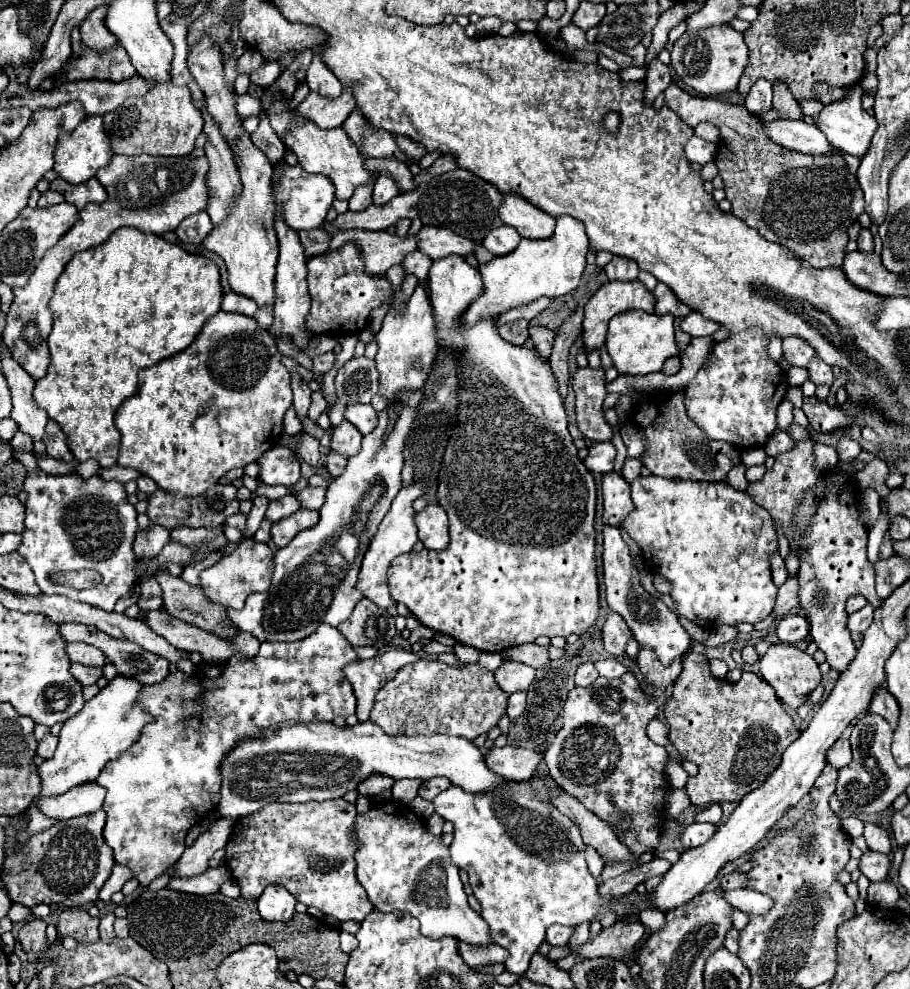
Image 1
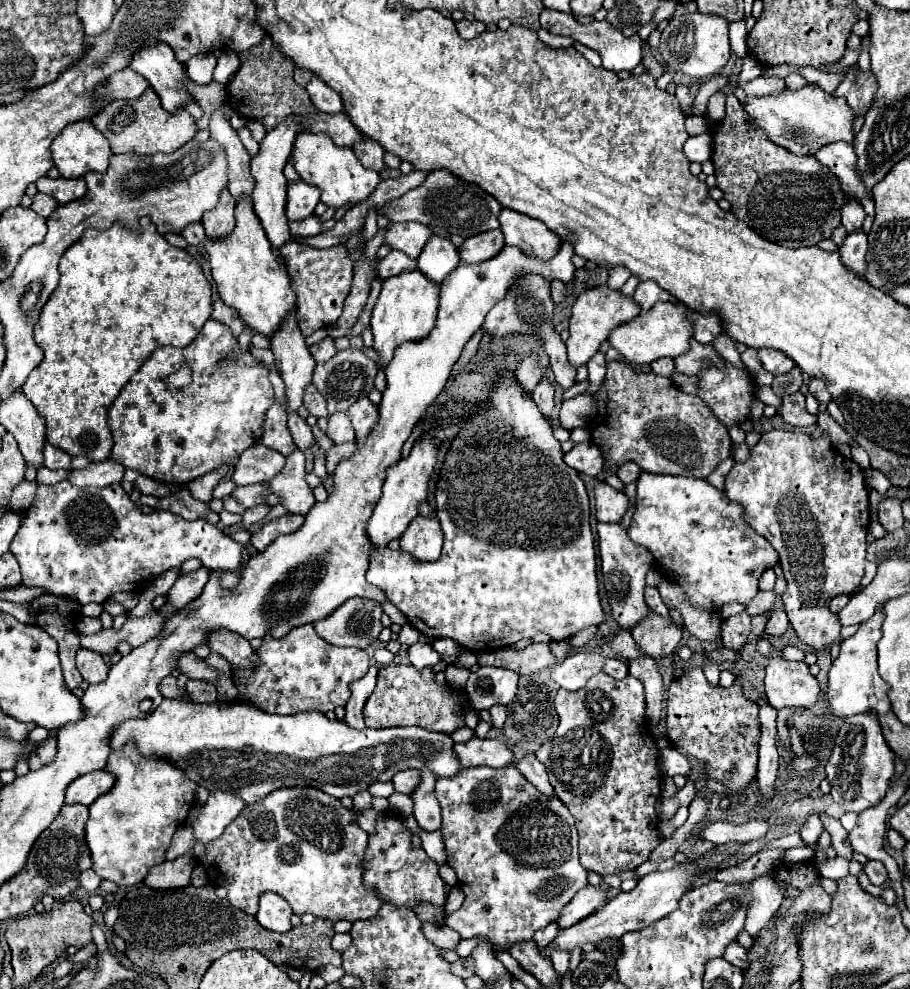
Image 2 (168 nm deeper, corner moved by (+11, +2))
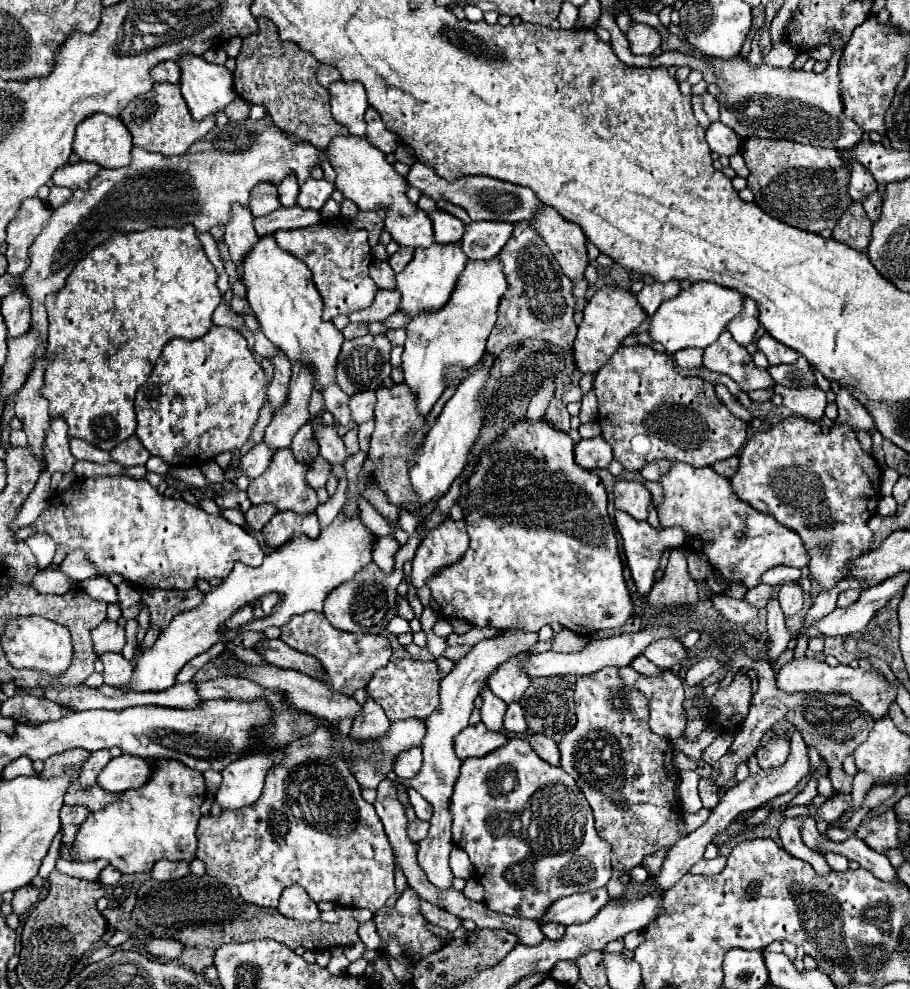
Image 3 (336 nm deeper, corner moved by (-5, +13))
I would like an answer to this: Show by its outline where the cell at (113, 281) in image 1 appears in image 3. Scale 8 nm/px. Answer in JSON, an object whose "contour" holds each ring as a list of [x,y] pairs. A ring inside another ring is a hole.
{"contour":[[[184,225],[182,229],[172,229],[172,227],[152,227],[146,231],[134,231],[134,233],[122,233],[116,231],[112,233],[104,243],[100,243],[98,247],[94,247],[70,273],[66,285],[62,291],[58,291],[56,295],[48,295],[46,297],[46,311],[48,311],[48,353],[52,355],[52,361],[44,373],[44,387],[42,387],[42,395],[50,401],[50,415],[62,415],[68,423],[68,437],[80,437],[92,445],[96,445],[98,449],[110,451],[114,449],[118,443],[126,441],[130,435],[134,435],[136,429],[136,413],[134,413],[134,393],[136,389],[146,381],[146,377],[150,375],[154,361],[158,359],[158,355],[162,353],[162,347],[174,339],[174,337],[182,337],[182,339],[200,339],[204,337],[210,327],[212,327],[212,313],[220,303],[220,291],[216,287],[218,281],[218,273],[214,269],[214,265],[208,261],[196,231],[192,229],[192,225]]]}

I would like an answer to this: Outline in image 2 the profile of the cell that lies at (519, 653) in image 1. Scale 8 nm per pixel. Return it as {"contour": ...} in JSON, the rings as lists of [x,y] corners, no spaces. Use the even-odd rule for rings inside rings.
{"contour":[[[530,644],[524,650],[500,648],[500,650],[478,654],[480,666],[500,666],[500,668],[514,670],[520,676],[528,676],[538,670],[544,670],[544,668],[552,666],[554,662],[556,662],[556,658],[550,652],[548,644]]]}

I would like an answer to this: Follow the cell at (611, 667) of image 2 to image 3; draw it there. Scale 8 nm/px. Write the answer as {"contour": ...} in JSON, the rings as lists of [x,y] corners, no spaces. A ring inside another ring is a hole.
{"contour":[[[644,655],[634,657],[634,659],[632,659],[632,663],[630,663],[630,667],[632,667],[632,669],[636,669],[638,673],[642,673],[642,675],[660,675],[660,673],[664,671],[664,669],[660,669],[660,667],[652,665]]]}

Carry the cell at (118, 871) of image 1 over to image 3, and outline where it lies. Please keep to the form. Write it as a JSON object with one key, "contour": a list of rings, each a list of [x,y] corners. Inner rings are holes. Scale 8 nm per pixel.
{"contour":[[[58,859],[56,869],[60,873],[72,875],[72,877],[96,881],[100,877],[100,871],[108,864],[106,861],[64,861],[64,859]]]}

